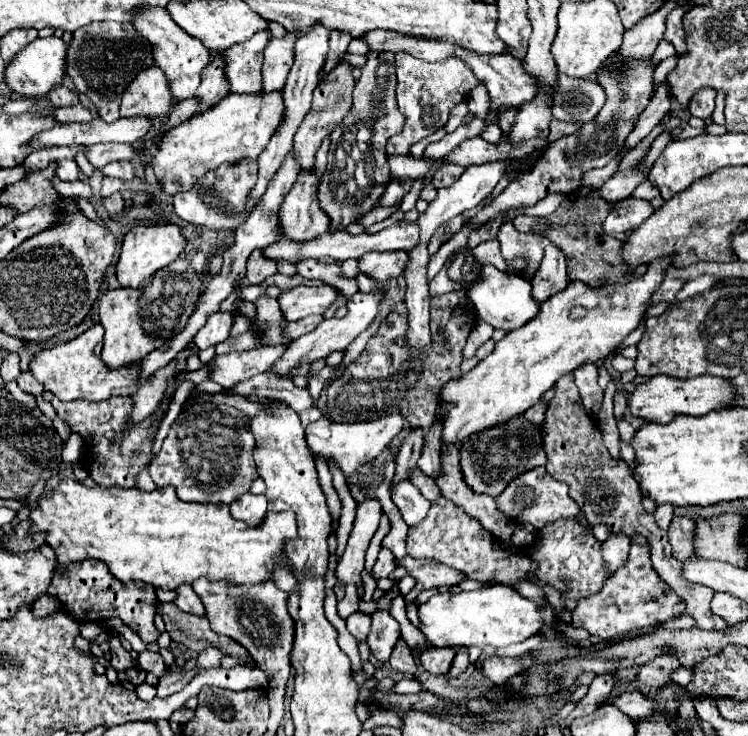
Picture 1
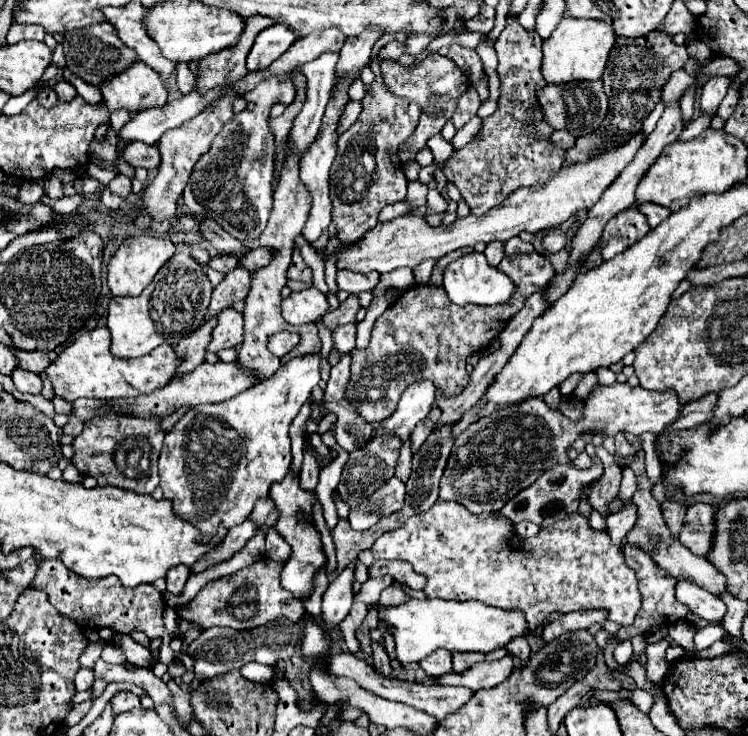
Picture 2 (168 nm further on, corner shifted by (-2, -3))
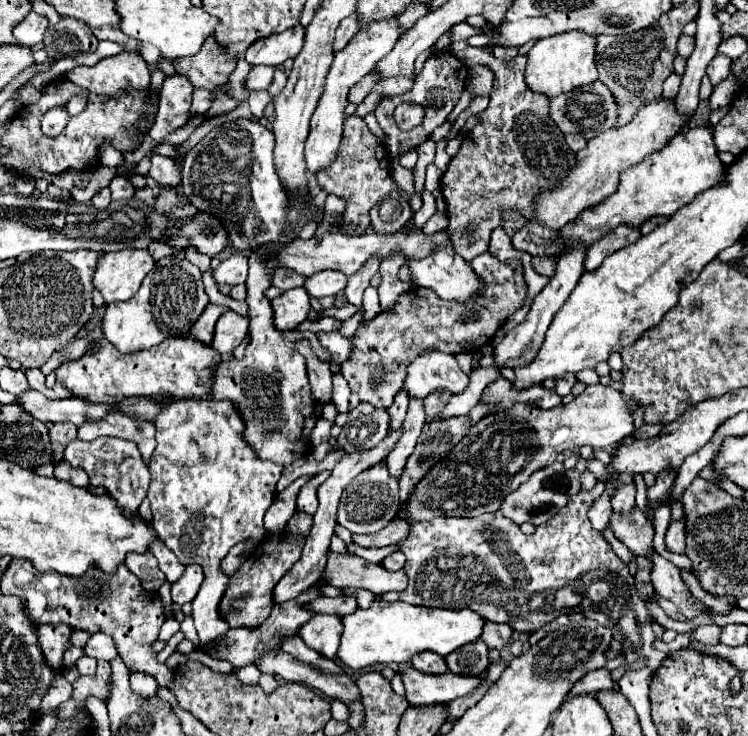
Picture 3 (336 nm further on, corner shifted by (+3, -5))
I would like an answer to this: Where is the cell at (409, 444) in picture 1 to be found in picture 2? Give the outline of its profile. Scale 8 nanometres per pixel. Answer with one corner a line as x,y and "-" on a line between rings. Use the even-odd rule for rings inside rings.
435,403
435,407
431,407
431,415
427,415
427,419
423,419
423,423
417,423
415,431
411,433
411,447
413,451
417,451
421,447
421,443
429,437
429,433
435,429
435,425
439,423
439,405

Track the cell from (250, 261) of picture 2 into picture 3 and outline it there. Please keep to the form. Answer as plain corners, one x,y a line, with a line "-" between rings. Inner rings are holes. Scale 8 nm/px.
232,253
228,259
222,261
218,269
214,269
216,283
228,283
238,285
248,275
248,257
242,253

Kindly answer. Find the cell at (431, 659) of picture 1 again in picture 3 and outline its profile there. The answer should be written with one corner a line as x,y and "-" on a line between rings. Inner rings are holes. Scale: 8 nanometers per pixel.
418,653
418,657
412,657
412,667
422,673
432,673
432,675
448,671
444,657
436,653

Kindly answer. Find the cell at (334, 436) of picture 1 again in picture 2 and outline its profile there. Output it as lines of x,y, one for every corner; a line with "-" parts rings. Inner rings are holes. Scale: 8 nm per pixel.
429,379
411,383
403,391
397,411
377,425
375,435
387,431
387,433
395,433
397,437
401,437
401,441
407,441
413,427
429,415
433,399
435,399
435,385

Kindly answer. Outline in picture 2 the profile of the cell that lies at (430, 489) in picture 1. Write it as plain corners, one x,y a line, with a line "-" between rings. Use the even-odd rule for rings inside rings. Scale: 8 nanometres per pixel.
411,441
409,443
403,443
401,447
401,457
397,461
397,469
395,469
395,477
399,477
403,483
409,479
411,475
411,457
413,457
413,451
411,451

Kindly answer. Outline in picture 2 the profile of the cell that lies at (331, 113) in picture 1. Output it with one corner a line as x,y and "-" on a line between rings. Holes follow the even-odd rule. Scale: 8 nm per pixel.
363,31
363,35
347,39
339,51
341,57
337,63
337,79
357,79
359,71
371,61
371,49
381,35
383,31

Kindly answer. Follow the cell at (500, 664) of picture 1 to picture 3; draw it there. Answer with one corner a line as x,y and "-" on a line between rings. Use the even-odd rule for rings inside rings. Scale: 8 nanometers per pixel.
408,667
402,671
402,681
406,687
406,699
410,705
434,705
452,701
456,697
464,697
466,693
472,693
478,689
486,679
486,671
480,675
428,675
420,673
414,667

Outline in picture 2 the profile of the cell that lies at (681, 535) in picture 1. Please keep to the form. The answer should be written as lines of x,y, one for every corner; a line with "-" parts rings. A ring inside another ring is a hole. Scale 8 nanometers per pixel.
665,499
665,501
661,503
661,507
663,507
663,515
665,515
665,521
667,521
667,527
669,527
671,533
677,537
677,533
681,531
681,525
683,525
687,507
685,507
683,503
673,501
673,499

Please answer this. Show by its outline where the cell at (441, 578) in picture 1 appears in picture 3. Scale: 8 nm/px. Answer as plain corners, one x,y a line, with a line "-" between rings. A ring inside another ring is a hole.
332,551
326,563
326,573
322,577
326,577
326,581
334,587
368,589
374,595
404,591
408,585
408,577
402,569
386,571
382,563
370,563
358,555
340,555

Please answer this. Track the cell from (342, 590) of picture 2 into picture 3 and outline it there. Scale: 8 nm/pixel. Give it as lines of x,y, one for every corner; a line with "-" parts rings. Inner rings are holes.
316,613
304,627
302,633
298,633
310,649
326,655
326,657
336,657
338,645
340,645
340,635
342,635
342,619
338,615
324,615

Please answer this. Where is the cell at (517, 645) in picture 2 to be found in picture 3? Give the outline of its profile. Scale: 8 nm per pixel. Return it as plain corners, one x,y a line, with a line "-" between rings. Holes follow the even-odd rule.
486,621
480,639
488,645
488,649
504,649
510,643
512,633
514,631
508,625
500,625
500,623

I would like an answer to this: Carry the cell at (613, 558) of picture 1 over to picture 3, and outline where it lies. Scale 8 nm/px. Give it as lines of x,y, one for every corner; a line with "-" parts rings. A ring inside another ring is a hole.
634,483
620,485
618,491
612,495
612,511
618,513
618,515
628,515
628,513
632,513
634,507
636,507
634,495
636,495

